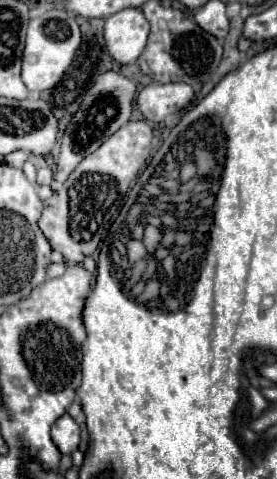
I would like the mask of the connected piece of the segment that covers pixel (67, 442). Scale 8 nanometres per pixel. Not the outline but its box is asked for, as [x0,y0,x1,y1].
[51,413,79,455]

